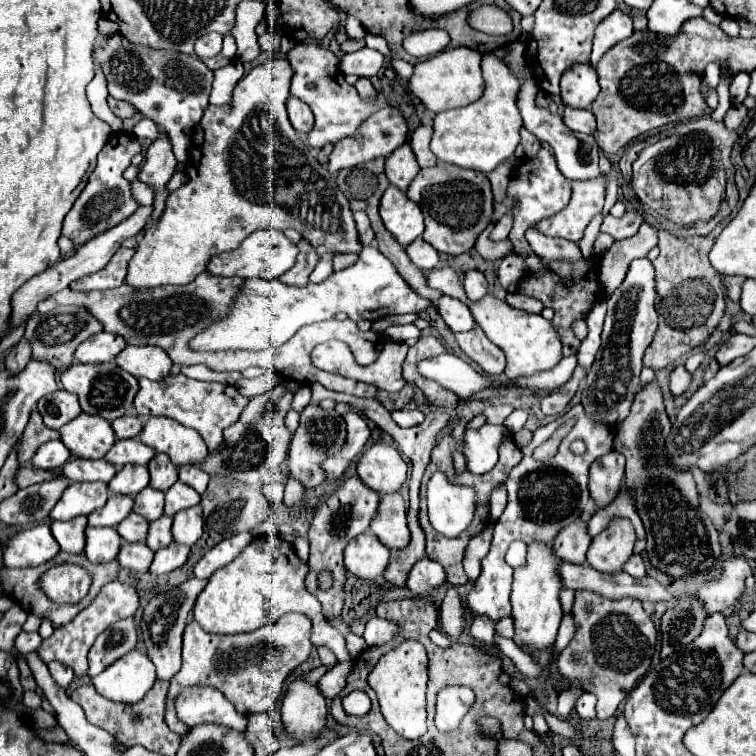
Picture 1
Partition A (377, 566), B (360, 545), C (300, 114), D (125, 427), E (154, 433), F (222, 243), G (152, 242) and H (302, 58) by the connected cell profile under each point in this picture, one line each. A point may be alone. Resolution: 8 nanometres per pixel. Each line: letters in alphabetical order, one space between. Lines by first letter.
A B
C
D
E
F G
H

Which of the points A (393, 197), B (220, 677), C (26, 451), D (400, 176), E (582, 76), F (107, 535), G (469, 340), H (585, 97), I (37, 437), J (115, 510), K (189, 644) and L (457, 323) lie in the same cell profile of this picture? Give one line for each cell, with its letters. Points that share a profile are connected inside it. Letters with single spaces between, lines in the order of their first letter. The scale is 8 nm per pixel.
A
B K
C I
D
E H
F
G
J
L

